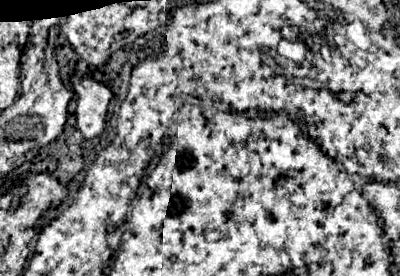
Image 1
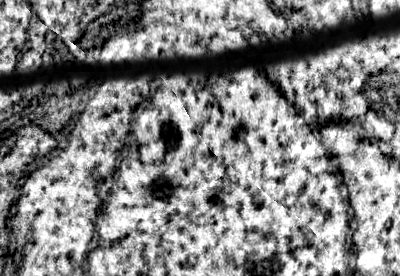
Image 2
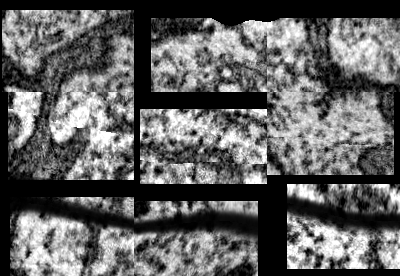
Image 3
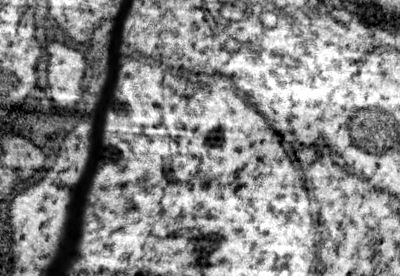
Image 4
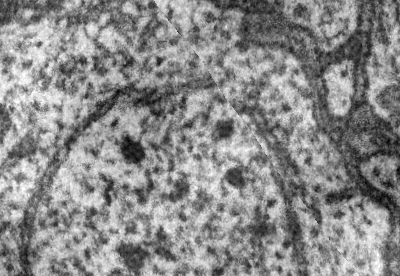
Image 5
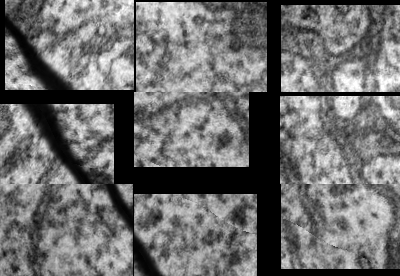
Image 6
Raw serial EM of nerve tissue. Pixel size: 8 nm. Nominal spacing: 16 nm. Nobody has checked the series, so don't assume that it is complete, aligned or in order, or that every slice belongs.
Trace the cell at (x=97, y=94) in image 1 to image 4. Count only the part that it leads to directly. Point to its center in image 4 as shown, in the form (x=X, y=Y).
(x=67, y=64)

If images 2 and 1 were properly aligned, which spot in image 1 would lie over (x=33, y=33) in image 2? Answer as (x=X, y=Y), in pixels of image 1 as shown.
(x=36, y=29)

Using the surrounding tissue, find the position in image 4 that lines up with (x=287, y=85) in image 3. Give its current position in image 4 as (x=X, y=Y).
(x=319, y=17)

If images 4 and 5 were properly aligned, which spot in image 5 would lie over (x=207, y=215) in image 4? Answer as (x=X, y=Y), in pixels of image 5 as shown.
(x=135, y=228)

